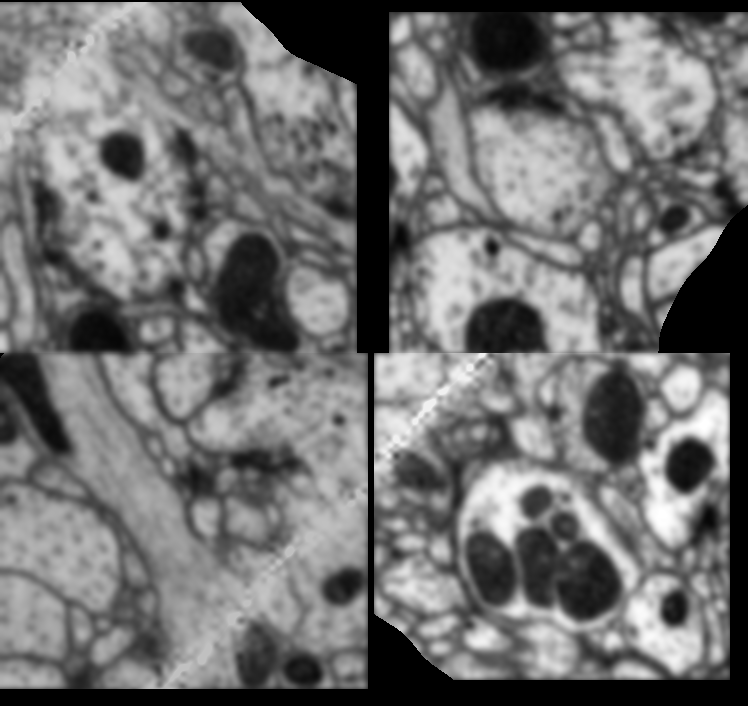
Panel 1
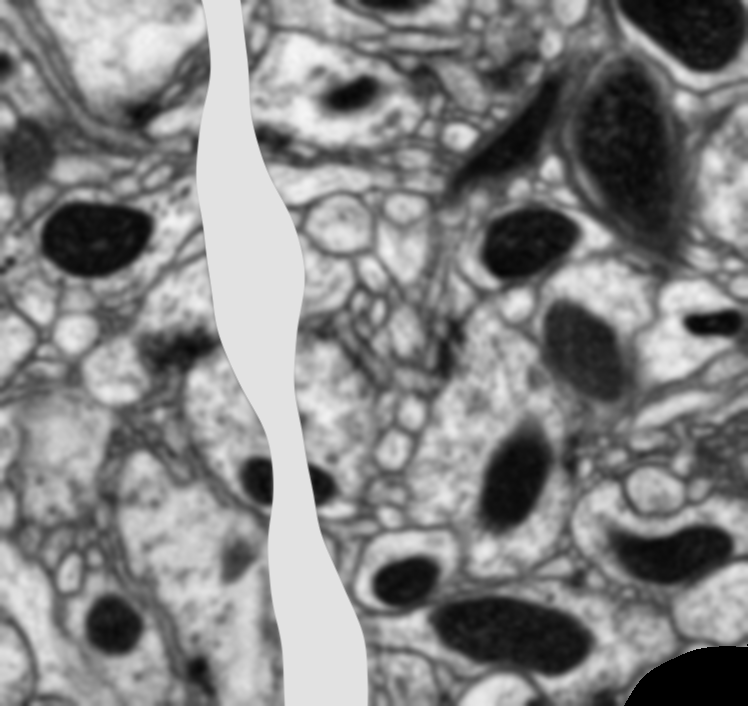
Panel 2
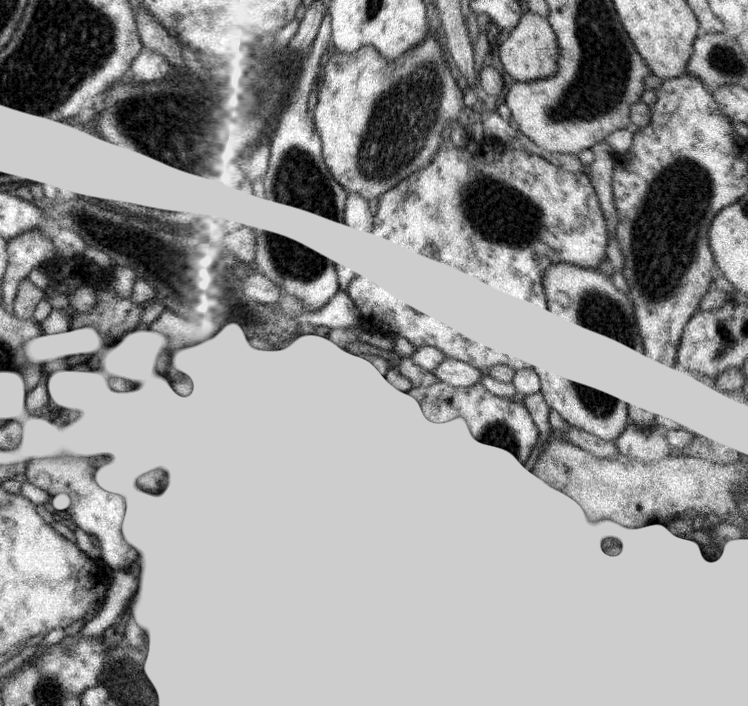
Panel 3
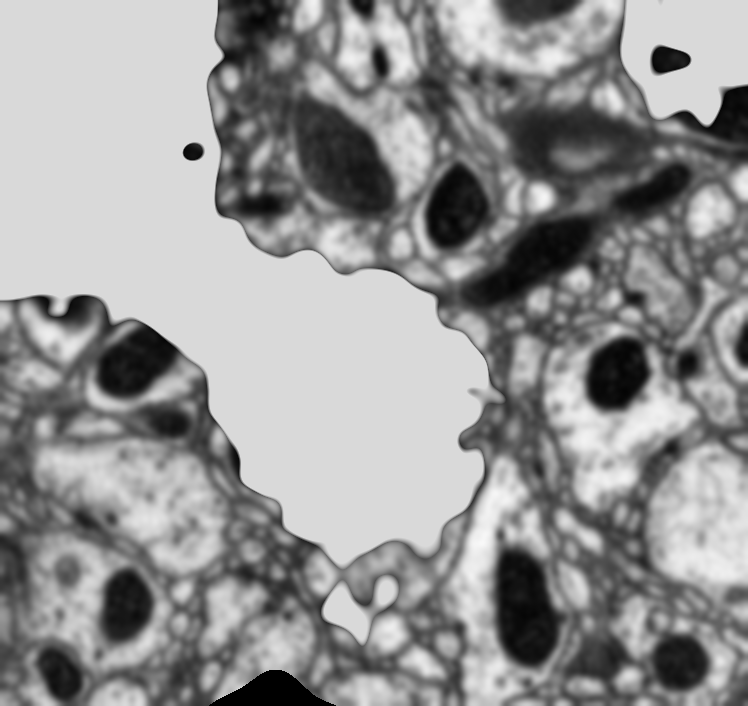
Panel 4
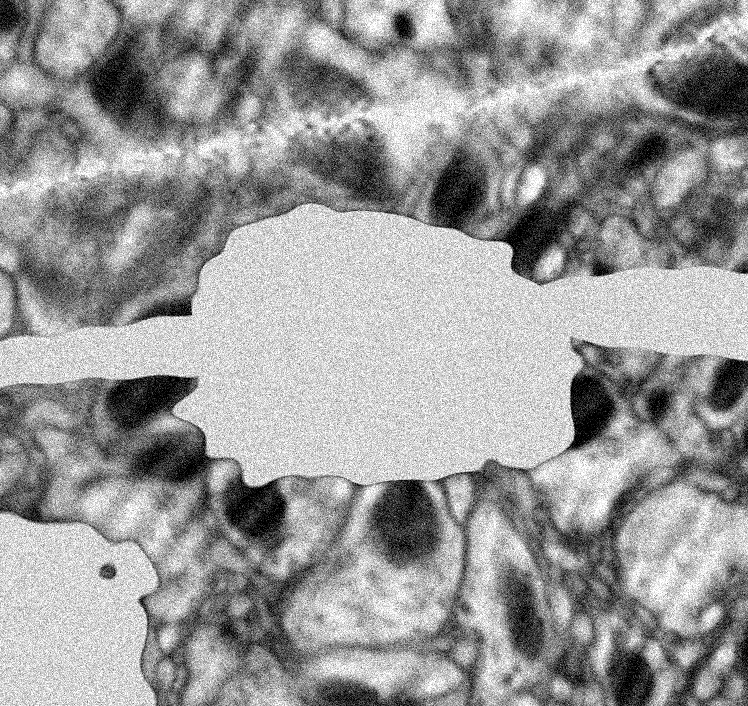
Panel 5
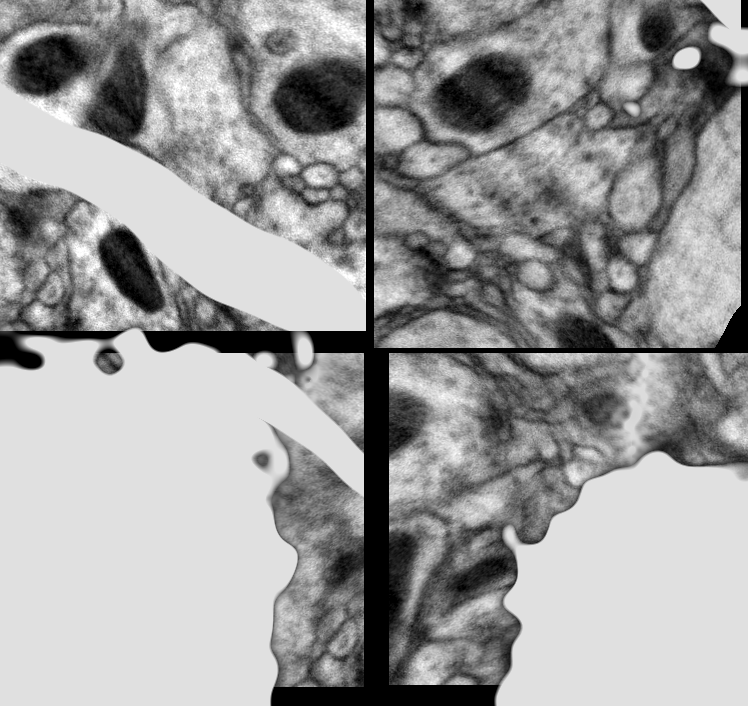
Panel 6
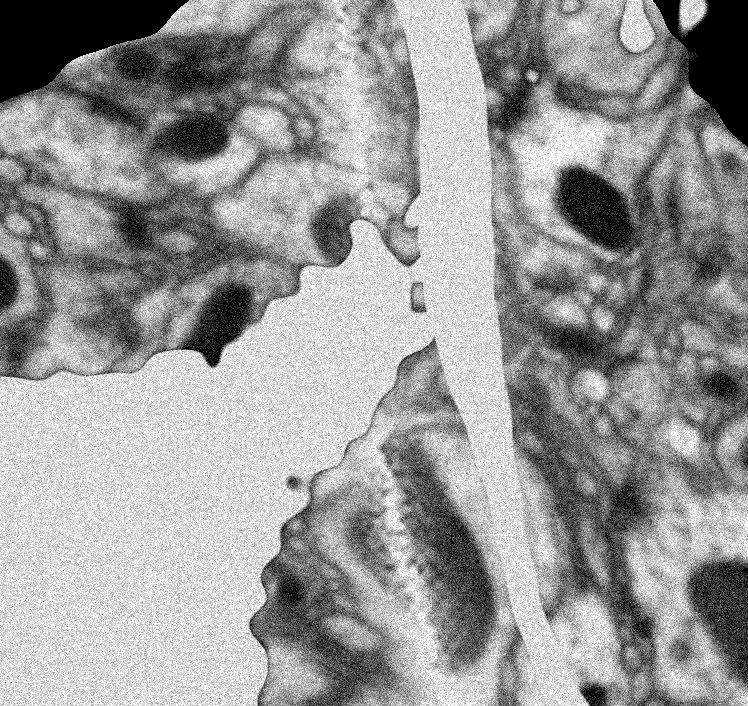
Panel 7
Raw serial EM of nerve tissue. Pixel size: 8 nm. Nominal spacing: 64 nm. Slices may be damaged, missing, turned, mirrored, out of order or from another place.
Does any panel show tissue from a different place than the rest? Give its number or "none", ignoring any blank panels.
1

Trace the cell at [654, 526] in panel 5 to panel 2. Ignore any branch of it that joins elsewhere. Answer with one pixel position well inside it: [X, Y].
[119, 19]

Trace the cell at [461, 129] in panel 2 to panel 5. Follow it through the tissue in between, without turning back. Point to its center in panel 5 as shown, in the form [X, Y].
[549, 266]

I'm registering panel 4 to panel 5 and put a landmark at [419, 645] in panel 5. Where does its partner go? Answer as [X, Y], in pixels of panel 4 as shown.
[398, 617]

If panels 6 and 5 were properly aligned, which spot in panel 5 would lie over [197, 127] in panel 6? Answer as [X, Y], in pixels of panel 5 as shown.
[161, 538]

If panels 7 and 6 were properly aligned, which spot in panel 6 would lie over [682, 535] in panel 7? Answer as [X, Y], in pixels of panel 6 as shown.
[457, 430]

